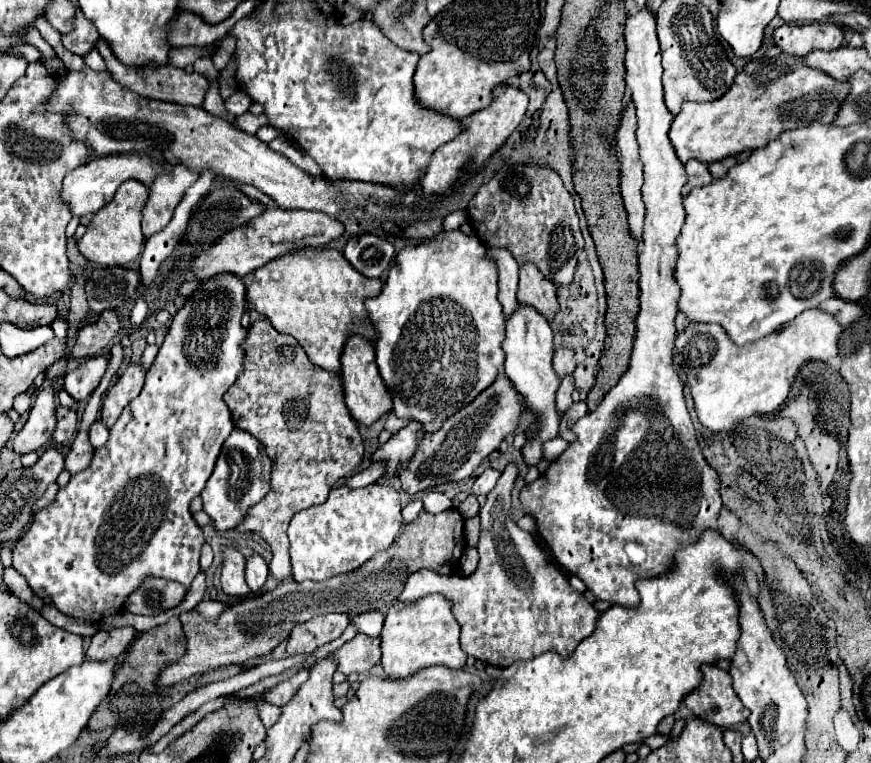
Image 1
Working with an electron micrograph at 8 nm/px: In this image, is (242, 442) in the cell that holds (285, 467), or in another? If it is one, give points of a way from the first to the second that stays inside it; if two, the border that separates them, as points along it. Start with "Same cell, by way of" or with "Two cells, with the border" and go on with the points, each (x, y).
Two cells, with the border (235, 428), (248, 431), (248, 433), (256, 437), (265, 447), (268, 455), (275, 461), (271, 476), (272, 490), (262, 500)

